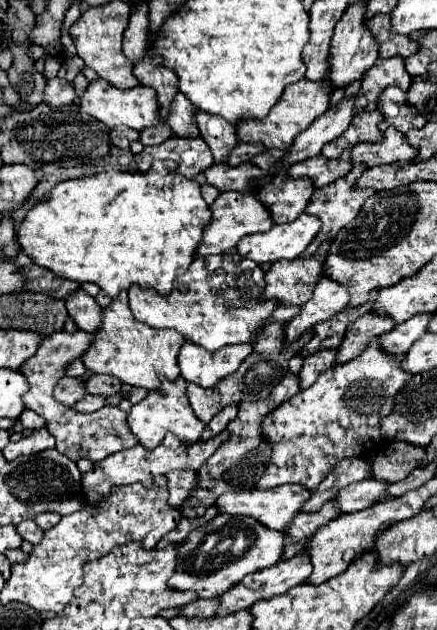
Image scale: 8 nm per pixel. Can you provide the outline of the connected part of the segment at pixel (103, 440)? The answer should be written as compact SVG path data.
M54 332L52 336L42 338L36 354L32 358L28 358L18 370L24 374L24 378L30 384L30 390L22 396L22 402L28 410L34 410L36 414L40 414L46 422L48 422L48 430L54 434L56 438L56 450L62 452L64 456L68 456L70 460L78 460L78 458L90 458L92 462L104 460L106 456L124 450L124 448L132 448L134 444L138 444L138 440L134 440L134 434L130 432L128 424L126 424L126 412L122 412L120 408L112 408L112 406L104 406L98 412L92 414L78 414L72 408L58 404L52 398L52 390L54 384L64 376L66 366L74 360L80 358L82 352L86 352L86 348L90 346L94 334L88 332Z

